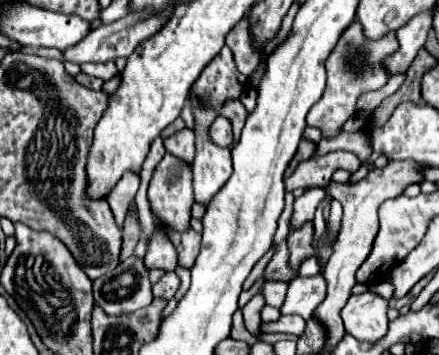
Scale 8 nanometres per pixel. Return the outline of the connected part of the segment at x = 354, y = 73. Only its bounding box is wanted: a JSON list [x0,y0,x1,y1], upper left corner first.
[308,22,398,138]

